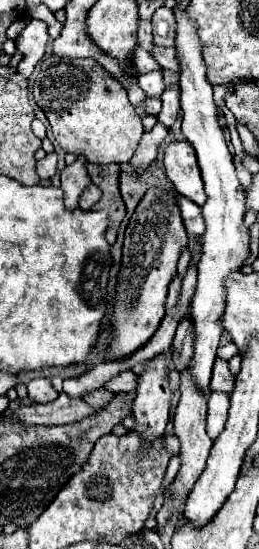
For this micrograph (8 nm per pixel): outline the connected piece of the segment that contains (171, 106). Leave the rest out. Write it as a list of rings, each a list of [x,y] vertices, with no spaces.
[[[167,86],[163,96],[161,96],[161,102],[163,102],[163,108],[157,116],[157,122],[165,124],[165,128],[171,128],[173,122],[177,120],[177,114],[179,114],[179,90],[177,86]]]

